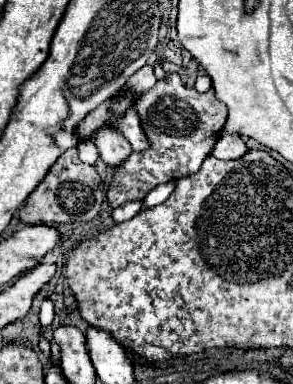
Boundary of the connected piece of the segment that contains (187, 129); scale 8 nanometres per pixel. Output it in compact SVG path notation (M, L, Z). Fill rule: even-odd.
M168 73L168 77L158 81L154 89L140 95L136 109L152 145L144 153L132 153L120 167L114 169L108 189L108 203L112 207L120 207L128 201L142 201L154 187L198 173L226 123L226 105L216 99L214 89L206 93L188 89L178 73Z

